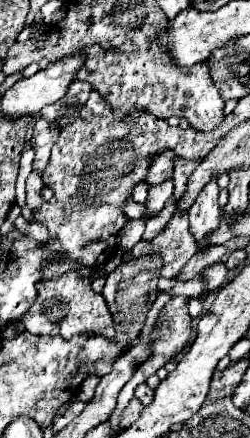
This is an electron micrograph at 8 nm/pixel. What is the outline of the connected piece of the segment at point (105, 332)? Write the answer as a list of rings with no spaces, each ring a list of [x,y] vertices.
[[[66,271],[58,279],[38,281],[38,297],[26,315],[20,319],[26,331],[34,335],[62,335],[66,341],[78,333],[92,331],[106,339],[114,337],[114,321],[108,305],[100,293],[92,291],[92,281],[82,277],[78,271]]]

